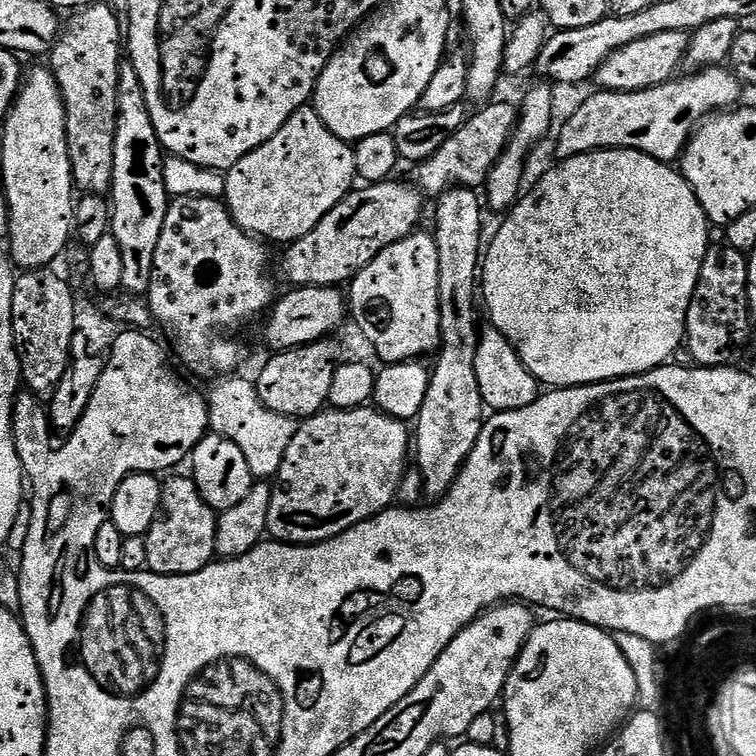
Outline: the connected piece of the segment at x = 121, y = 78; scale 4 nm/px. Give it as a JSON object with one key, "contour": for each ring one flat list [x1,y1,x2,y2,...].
{"contour":[[131,62,120,65,118,76,117,130,114,140,113,176,110,189,112,206,112,227,110,234,118,238,118,246,122,246,122,282,120,288,128,291,132,298,147,297,150,290,150,278,154,278,154,254,158,254,158,238,162,238,162,226,166,226,166,214,170,203,170,195,164,181,166,153,160,145,158,134,154,130,154,122,150,118,150,110,146,106,146,90,142,90,142,78,138,78,138,70,134,70]]}

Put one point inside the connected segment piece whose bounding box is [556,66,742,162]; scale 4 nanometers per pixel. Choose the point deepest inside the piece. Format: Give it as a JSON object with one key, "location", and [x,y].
{"location":[660,121]}

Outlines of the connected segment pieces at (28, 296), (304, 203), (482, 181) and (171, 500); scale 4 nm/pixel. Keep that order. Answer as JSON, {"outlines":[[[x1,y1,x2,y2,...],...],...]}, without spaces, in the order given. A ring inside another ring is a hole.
{"outlines":[[[56,270,21,271,16,278,12,303,12,329,20,353,22,384,45,402,54,398,62,374,66,374,72,357,72,340,77,334,71,288,60,272,52,271]],[[305,106,284,123,274,138,227,169,226,177,223,199,236,219,236,225,265,242,277,240,280,246,287,246,310,234,310,230,314,230,314,226,318,226,318,222,322,222,322,218,326,218,326,214,330,214,330,210,334,210,334,206,353,191,352,180,357,179,354,148,349,141,338,139,324,125,315,107]],[[488,102,483,105,481,112,476,112,467,117,464,125,434,154,429,160,420,161,415,169,416,177,414,183,425,197,439,198,448,191,449,188,461,187,480,190,487,185,488,175,493,166,503,155,512,135,516,132,516,121,518,119,518,108,512,104,492,104]],[[169,475,162,484,162,502,160,503,160,517,144,537,146,542,147,571,156,572,159,576,189,576,202,570,207,564,213,563,216,556,216,521,217,513,202,498,198,486,192,481,191,475]]]}

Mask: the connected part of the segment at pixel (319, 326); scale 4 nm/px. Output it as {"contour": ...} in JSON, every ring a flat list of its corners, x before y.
{"contour":[[300,286,281,295,267,313,264,324,264,340,272,347,273,353,289,352,307,344,317,344,319,340,329,339,336,327,339,329,346,320,346,296,339,287,313,288]]}

